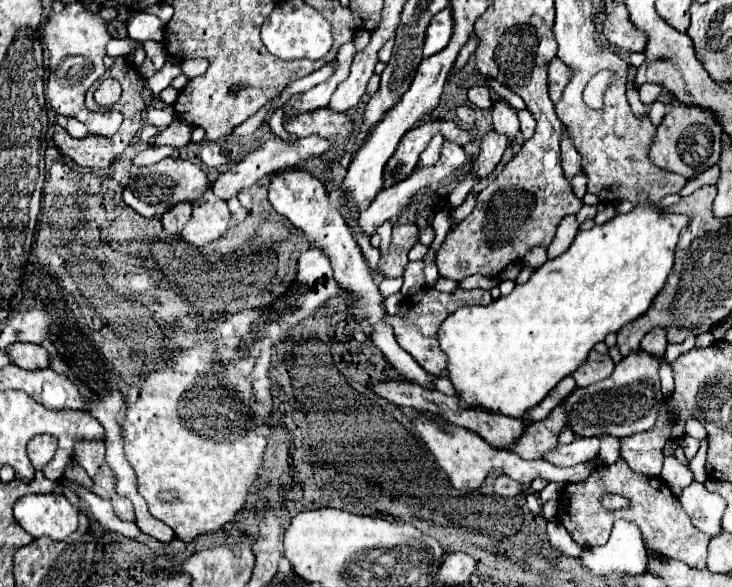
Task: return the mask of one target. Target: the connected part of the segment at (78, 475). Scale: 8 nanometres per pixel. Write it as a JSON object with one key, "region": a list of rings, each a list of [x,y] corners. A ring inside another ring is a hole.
{"region":[[[72,462],[72,466],[68,466],[68,470],[64,472],[64,478],[68,478],[68,480],[74,480],[74,482],[82,484],[82,486],[86,486],[88,490],[92,490],[92,486],[94,486],[92,478],[90,478],[90,476],[86,474],[86,470],[84,470],[82,466],[78,466],[76,462]]]}

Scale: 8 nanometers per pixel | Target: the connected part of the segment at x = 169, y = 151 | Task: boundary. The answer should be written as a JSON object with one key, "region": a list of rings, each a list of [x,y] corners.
{"region":[[[162,146],[156,149],[148,147],[146,150],[139,152],[131,163],[132,165],[148,166],[171,156],[174,152],[179,153],[179,149],[171,146]]]}

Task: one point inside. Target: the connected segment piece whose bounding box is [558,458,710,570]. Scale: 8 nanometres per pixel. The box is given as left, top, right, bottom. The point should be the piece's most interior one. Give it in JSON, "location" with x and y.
{"location":[665,528]}

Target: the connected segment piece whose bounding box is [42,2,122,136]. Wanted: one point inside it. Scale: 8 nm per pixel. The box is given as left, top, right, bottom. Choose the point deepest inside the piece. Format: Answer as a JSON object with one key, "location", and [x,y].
{"location":[75,41]}

